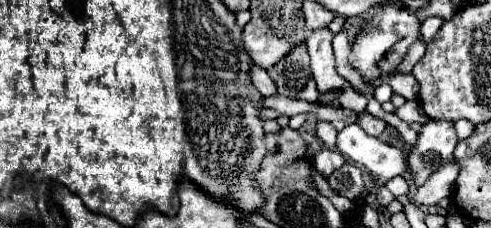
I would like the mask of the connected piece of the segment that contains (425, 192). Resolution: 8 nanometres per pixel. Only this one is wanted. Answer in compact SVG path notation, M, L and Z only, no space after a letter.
M449 160L445 166L441 166L423 186L419 186L415 190L415 194L411 196L411 202L419 204L419 206L435 206L437 202L441 202L441 198L451 196L453 192L453 184L457 178L457 164L455 160Z

